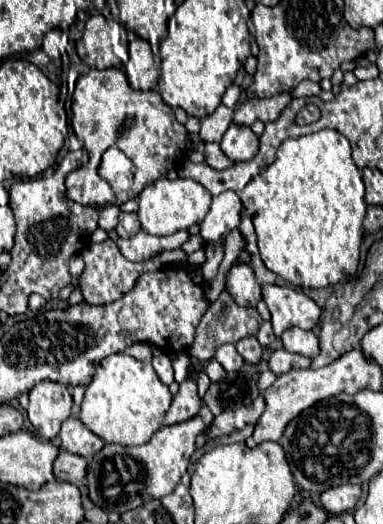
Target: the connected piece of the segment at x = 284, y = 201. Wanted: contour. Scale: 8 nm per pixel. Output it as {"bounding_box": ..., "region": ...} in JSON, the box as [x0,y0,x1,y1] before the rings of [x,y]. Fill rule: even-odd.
{"bounding_box":[239,130,365,288],"region":[[[319,130],[309,136],[289,138],[277,150],[277,160],[255,176],[241,192],[239,198],[247,208],[257,232],[257,244],[265,266],[301,288],[325,288],[345,282],[357,272],[359,246],[363,240],[365,218],[365,186],[361,172],[351,158],[349,140],[335,130]]]}

